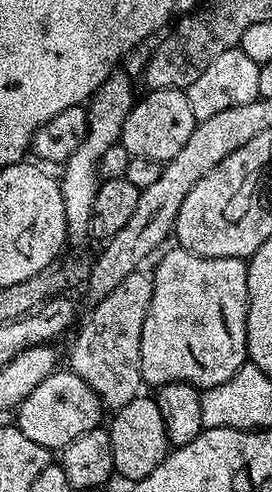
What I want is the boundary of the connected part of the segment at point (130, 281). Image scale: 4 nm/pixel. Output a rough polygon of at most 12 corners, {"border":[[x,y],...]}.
{"border":[[152,272],[78,324],[67,367],[105,409],[142,392]]}

